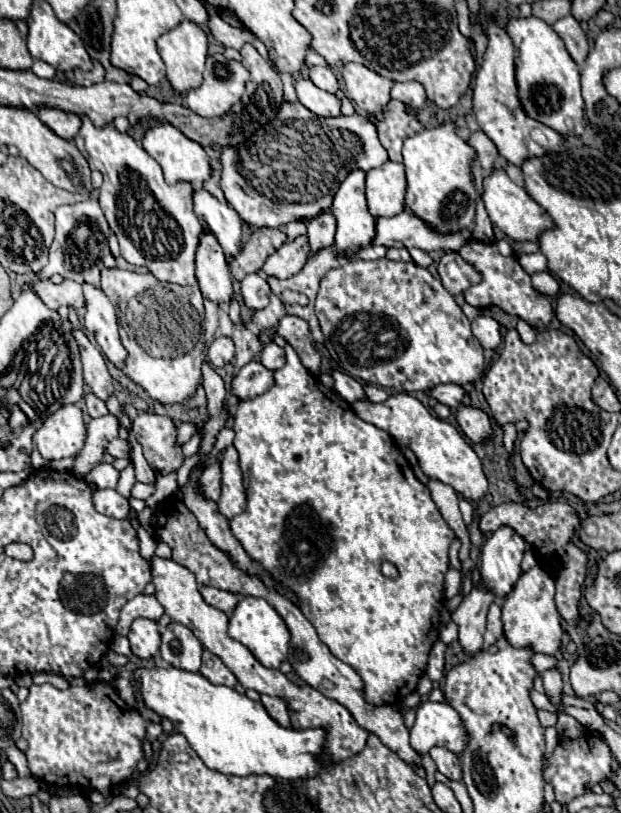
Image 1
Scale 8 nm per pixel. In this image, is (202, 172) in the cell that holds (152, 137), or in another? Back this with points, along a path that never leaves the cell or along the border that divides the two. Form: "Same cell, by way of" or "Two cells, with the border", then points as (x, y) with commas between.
Same cell, by way of (186, 162)

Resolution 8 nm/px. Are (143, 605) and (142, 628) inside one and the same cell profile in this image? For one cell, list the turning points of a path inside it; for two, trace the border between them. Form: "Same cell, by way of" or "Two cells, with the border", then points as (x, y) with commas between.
Two cells, with the border (127, 637), (128, 633), (130, 632), (131, 626), (133, 625), (133, 622), (137, 618), (148, 618), (149, 620), (153, 620), (153, 622), (157, 623)

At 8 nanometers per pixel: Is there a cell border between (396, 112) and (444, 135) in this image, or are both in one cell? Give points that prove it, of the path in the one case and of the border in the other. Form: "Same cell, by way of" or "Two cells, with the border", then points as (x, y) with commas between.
Two cells, with the border (402, 162), (402, 147), (404, 141), (409, 136), (413, 136), (413, 134), (418, 134), (419, 132), (422, 132), (424, 129)

